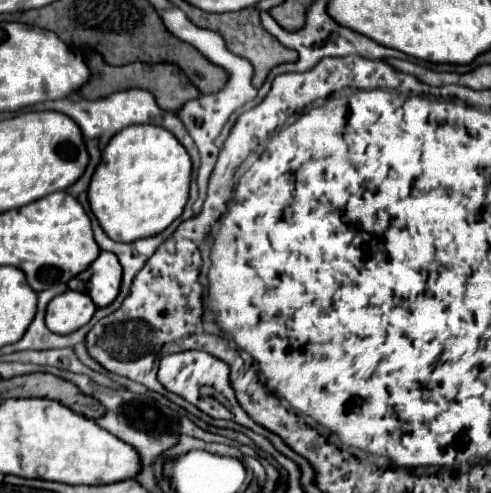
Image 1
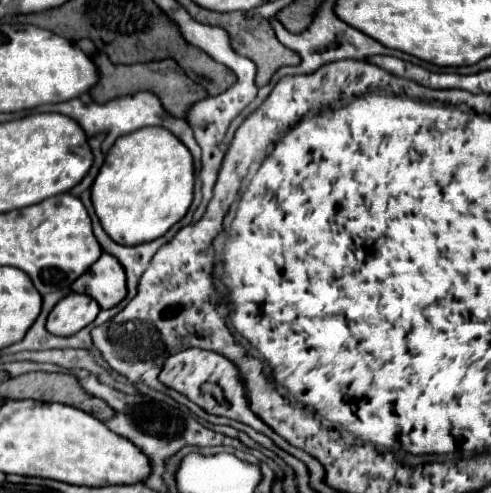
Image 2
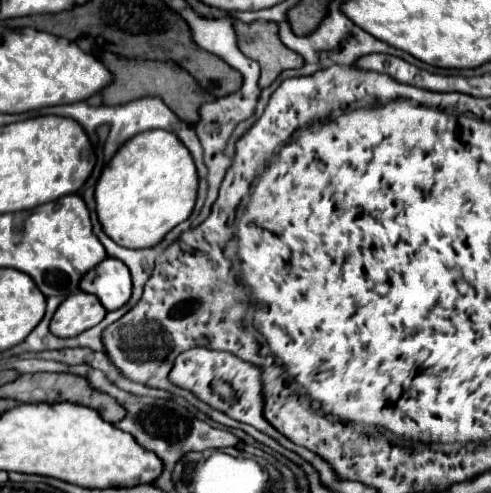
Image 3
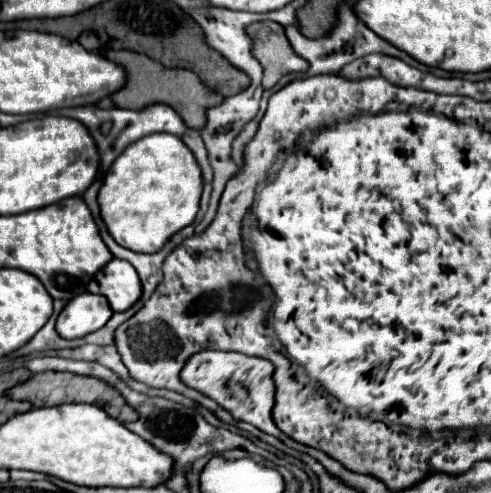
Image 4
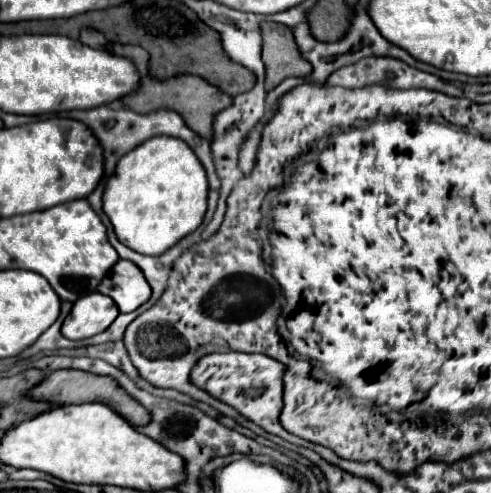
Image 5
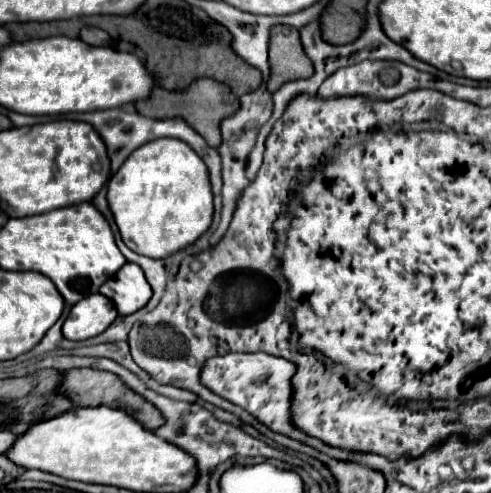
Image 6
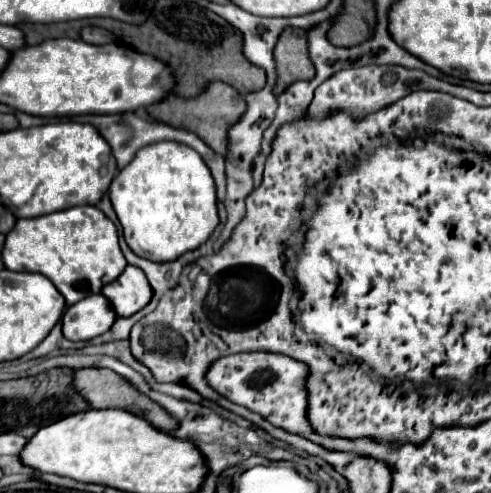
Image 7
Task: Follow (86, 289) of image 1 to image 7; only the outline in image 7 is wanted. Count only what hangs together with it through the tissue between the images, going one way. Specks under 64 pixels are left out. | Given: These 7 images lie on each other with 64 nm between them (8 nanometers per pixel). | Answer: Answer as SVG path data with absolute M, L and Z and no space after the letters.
M126 266L126 270L112 284L102 288L102 294L112 302L116 316L126 318L150 302L152 288L148 288L148 280L140 268Z

